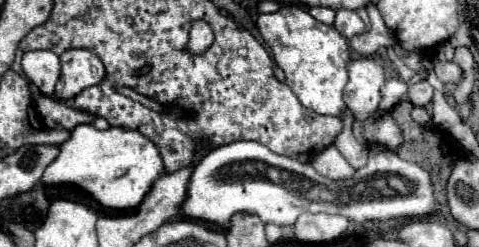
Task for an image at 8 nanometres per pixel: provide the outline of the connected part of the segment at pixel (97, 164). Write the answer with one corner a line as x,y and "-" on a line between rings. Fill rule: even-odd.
77,125
77,129
73,129
69,141
65,141
61,145
61,153
57,155
57,159
45,169
41,183
43,185
77,185
77,187
85,189
87,193
91,193
105,207
133,209
143,201
143,197
151,189
153,181
161,175
163,175
163,165
161,165
157,147
141,133
125,131
119,127
111,127
109,131
99,131
93,125

